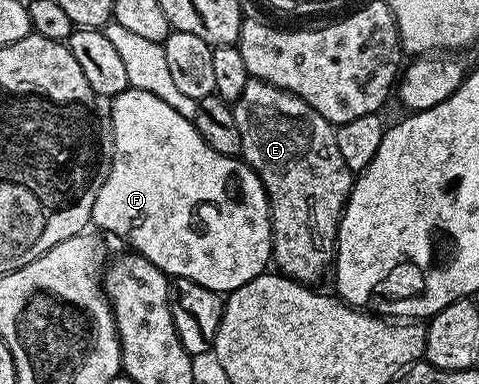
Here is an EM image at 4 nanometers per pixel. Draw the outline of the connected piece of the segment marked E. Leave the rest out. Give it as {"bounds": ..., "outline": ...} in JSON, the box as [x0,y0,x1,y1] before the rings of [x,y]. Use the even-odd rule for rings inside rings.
{"bounds":[232,80,355,284],"outline":[[[250,80],[247,88],[243,88],[243,94],[239,96],[239,100],[232,103],[232,107],[235,124],[239,128],[239,136],[241,137],[240,157],[261,177],[261,183],[265,185],[265,191],[269,197],[269,219],[273,229],[272,261],[275,263],[276,269],[285,277],[293,278],[302,284],[317,284],[313,282],[319,281],[324,276],[325,269],[328,266],[330,269],[331,263],[334,261],[337,248],[337,225],[341,222],[341,213],[345,211],[345,202],[349,199],[349,193],[353,191],[355,181],[354,171],[349,170],[347,164],[343,164],[343,155],[339,152],[336,129],[332,122],[328,122],[326,118],[319,116],[319,112],[315,112],[315,108],[311,108],[311,104],[307,104],[302,98],[291,92],[281,90],[279,87],[266,82]]]}

